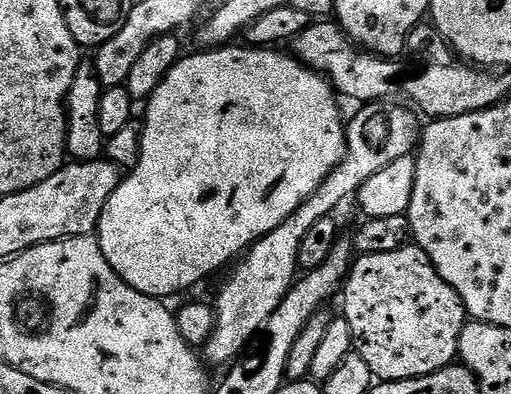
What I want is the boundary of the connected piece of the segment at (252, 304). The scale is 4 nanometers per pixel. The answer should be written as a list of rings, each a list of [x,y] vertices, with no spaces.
[[[367,102],[355,117],[350,117],[346,125],[347,150],[343,153],[343,161],[335,171],[329,173],[321,186],[309,197],[297,211],[292,213],[277,230],[265,234],[251,245],[242,257],[239,269],[231,276],[231,281],[213,300],[215,310],[215,328],[208,338],[205,351],[206,359],[215,364],[230,365],[235,355],[254,338],[264,331],[267,319],[277,310],[277,306],[285,298],[297,276],[299,263],[297,250],[301,250],[301,238],[321,218],[338,213],[346,196],[354,197],[359,187],[373,174],[385,170],[397,158],[405,158],[416,151],[417,141],[421,135],[420,117],[410,107],[402,108],[395,102]]]

